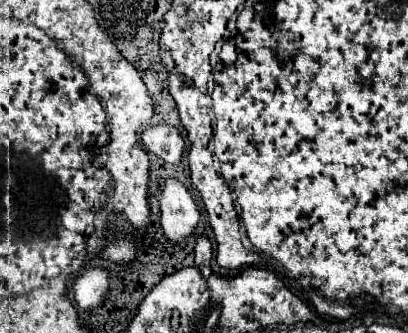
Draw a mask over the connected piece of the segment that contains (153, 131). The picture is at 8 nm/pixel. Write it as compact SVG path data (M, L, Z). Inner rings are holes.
M166 123L146 127L142 131L142 143L146 145L146 149L150 153L158 155L160 159L164 159L170 165L176 165L182 161L184 139L182 139L178 129L166 125Z

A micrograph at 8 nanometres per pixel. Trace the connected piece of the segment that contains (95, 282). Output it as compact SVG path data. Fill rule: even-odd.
M90 269L86 271L82 277L78 277L74 281L74 295L76 295L76 303L90 311L90 309L96 309L102 305L104 297L106 297L106 291L108 291L108 271L104 269Z

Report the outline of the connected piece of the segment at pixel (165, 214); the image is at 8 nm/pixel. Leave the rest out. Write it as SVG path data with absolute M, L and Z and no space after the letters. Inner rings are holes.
M166 181L160 195L160 225L170 243L186 243L194 235L200 213L186 187L178 181Z

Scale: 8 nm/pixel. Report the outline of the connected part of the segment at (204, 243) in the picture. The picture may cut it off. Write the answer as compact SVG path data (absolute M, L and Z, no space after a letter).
M198 237L196 245L194 245L194 255L196 255L196 267L200 269L202 277L210 277L212 269L210 269L210 257L212 257L212 245L206 237Z

